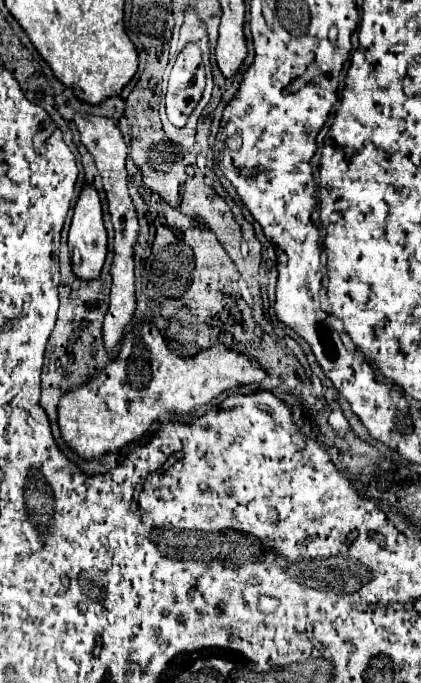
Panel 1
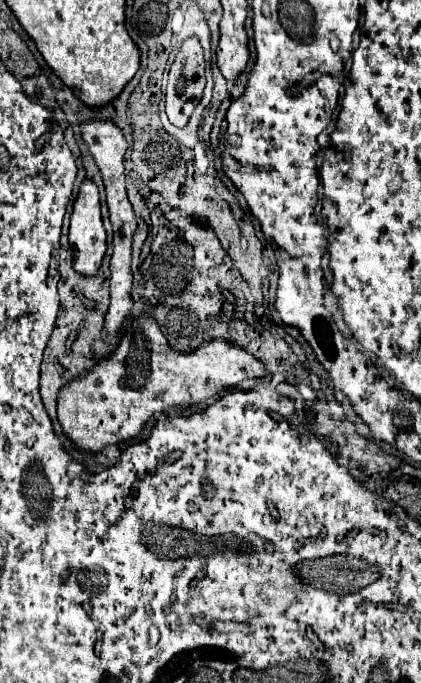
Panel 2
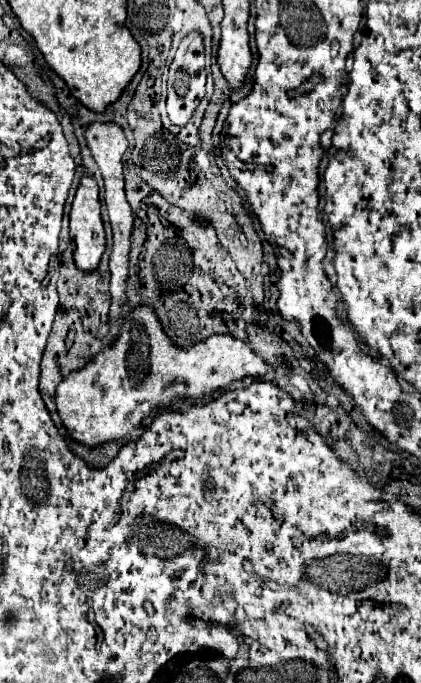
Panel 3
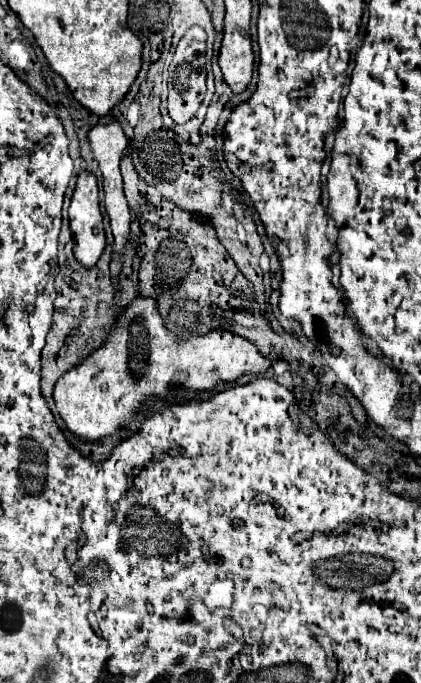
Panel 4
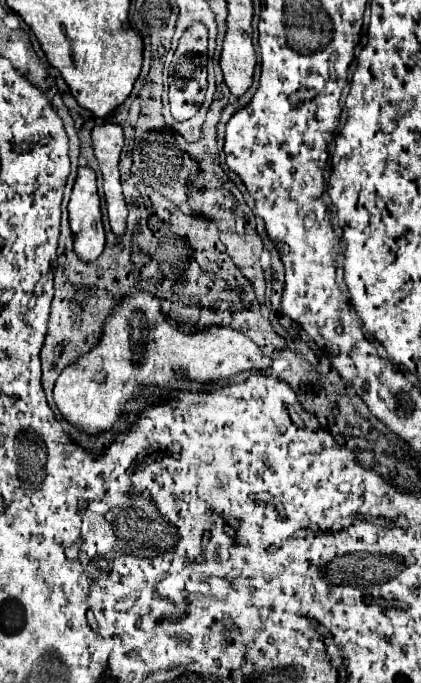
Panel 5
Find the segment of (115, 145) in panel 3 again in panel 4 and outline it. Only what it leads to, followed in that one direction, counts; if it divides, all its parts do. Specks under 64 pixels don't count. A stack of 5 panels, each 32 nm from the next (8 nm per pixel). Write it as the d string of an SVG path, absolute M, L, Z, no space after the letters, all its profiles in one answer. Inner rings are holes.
M118 122L94 126L88 138L100 168L120 168L120 158L124 148L128 146L128 140Z

